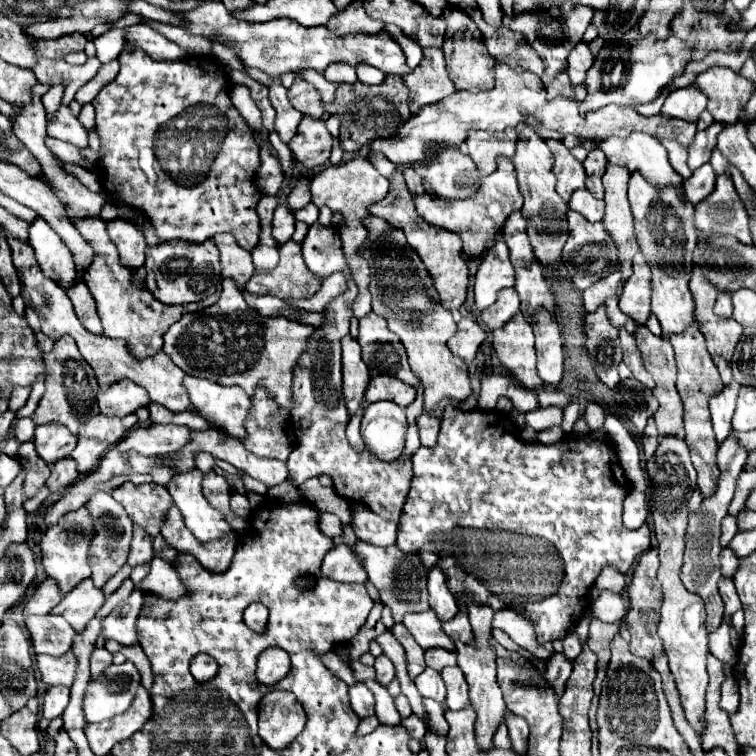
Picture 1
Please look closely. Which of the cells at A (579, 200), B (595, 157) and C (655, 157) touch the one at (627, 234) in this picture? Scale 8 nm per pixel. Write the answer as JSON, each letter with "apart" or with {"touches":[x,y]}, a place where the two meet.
{"A":{"touches":[604,210]},"B":{"touches":[602,181]},"C":{"touches":[620,165]}}

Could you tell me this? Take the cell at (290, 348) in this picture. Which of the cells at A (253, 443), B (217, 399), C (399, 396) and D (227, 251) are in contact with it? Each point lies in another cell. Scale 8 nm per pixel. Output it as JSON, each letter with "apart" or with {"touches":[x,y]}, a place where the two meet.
{"A":{"touches":[272,397]},"B":{"touches":[220,383]},"C":"apart","D":{"touches":[234,282]}}

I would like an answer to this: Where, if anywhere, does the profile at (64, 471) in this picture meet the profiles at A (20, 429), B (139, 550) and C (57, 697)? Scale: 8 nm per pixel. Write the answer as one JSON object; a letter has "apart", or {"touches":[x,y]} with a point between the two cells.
{"A":"apart","B":"apart","C":"apart"}

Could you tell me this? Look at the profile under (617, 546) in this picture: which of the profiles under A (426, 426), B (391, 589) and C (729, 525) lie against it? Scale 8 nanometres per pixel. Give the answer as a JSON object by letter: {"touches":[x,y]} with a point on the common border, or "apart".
{"A":{"touches":[436,439]},"B":{"touches":[412,553]},"C":"apart"}

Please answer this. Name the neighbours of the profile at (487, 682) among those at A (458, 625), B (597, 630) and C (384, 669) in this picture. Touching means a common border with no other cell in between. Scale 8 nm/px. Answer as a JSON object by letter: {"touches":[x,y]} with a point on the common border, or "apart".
{"A":{"touches":[472,633]},"B":"apart","C":"apart"}

